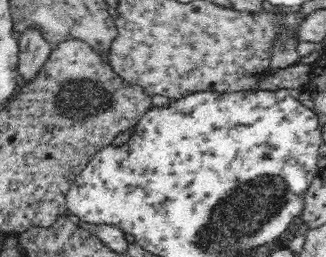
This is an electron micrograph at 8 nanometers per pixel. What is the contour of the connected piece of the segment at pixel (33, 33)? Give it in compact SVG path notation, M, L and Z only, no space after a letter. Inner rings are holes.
M27 28L19 34L19 48L21 58L18 73L29 82L42 69L53 45L45 40L38 28Z

